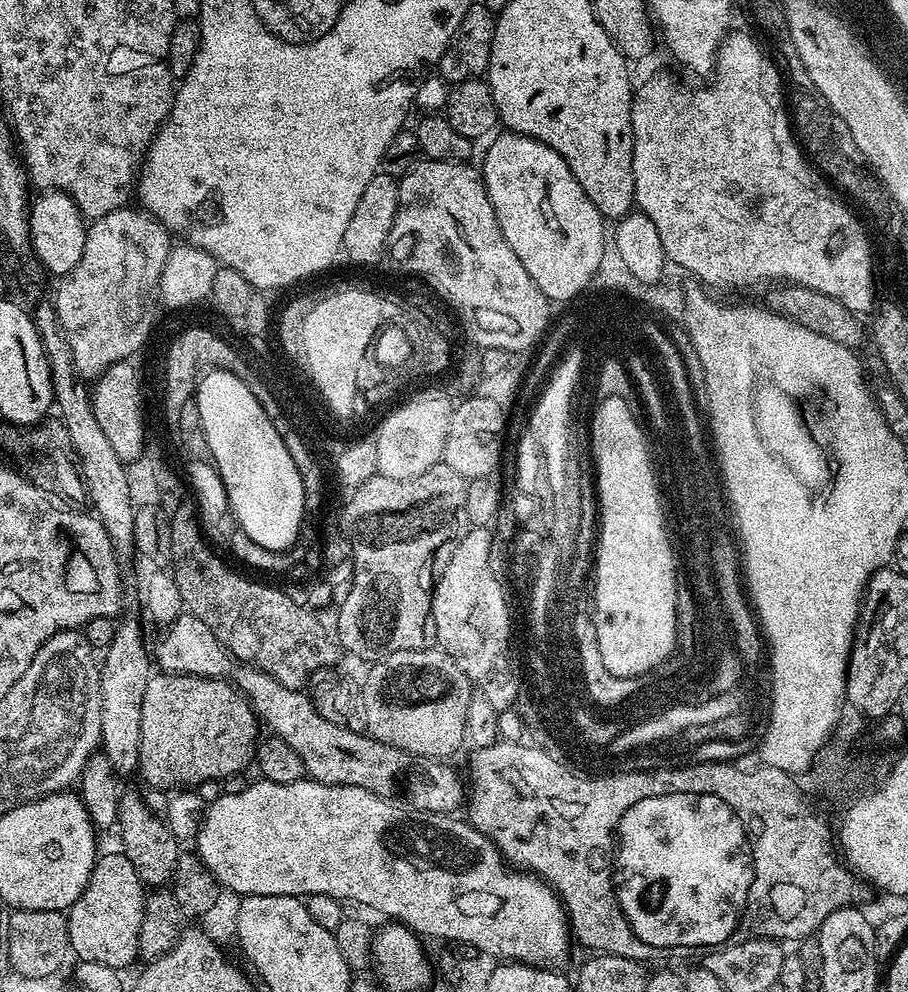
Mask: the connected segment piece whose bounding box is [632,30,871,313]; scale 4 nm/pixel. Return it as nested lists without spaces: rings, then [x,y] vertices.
[[[729,31],[728,35],[720,44],[720,49],[716,55],[716,67],[711,73],[709,82],[705,88],[687,88],[684,84],[679,84],[672,76],[652,76],[644,85],[635,89],[632,97],[632,165],[634,166],[634,194],[636,195],[635,207],[639,211],[644,212],[650,221],[654,222],[655,229],[658,230],[658,235],[662,240],[667,259],[678,267],[685,268],[692,276],[697,276],[704,284],[713,284],[716,288],[748,288],[751,284],[756,284],[759,280],[780,280],[776,282],[791,282],[793,285],[813,288],[816,292],[821,292],[824,295],[829,295],[830,298],[837,299],[843,306],[848,307],[852,312],[856,312],[859,308],[866,308],[869,300],[871,300],[871,281],[868,274],[868,252],[865,248],[864,240],[861,239],[860,231],[857,231],[856,224],[852,219],[849,219],[846,210],[839,200],[837,191],[825,180],[824,176],[815,168],[815,165],[808,160],[803,148],[799,145],[799,141],[795,135],[795,131],[791,125],[791,117],[788,113],[786,98],[784,95],[784,81],[780,76],[778,69],[772,65],[772,60],[766,53],[760,49],[760,44],[752,36],[747,36],[744,32]]]

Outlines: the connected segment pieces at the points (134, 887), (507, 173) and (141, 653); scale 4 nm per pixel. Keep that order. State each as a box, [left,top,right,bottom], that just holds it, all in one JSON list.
[[67,851,146,970],[482,130,606,301],[100,615,150,778]]

